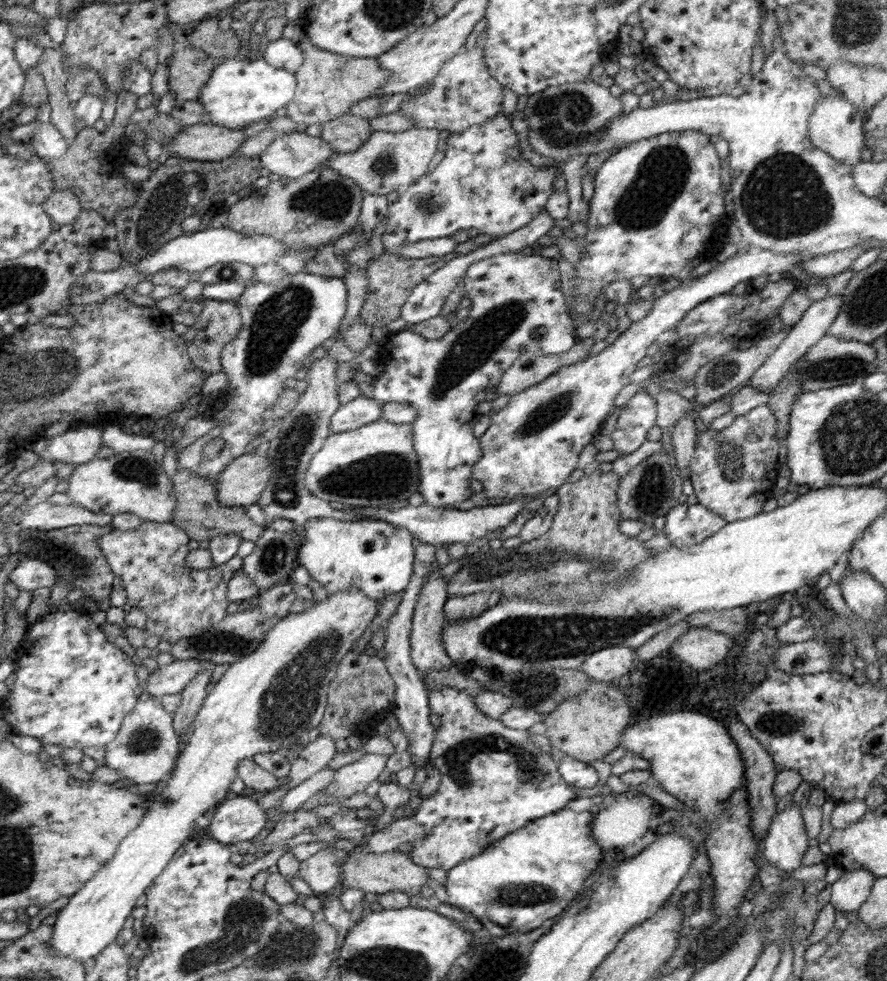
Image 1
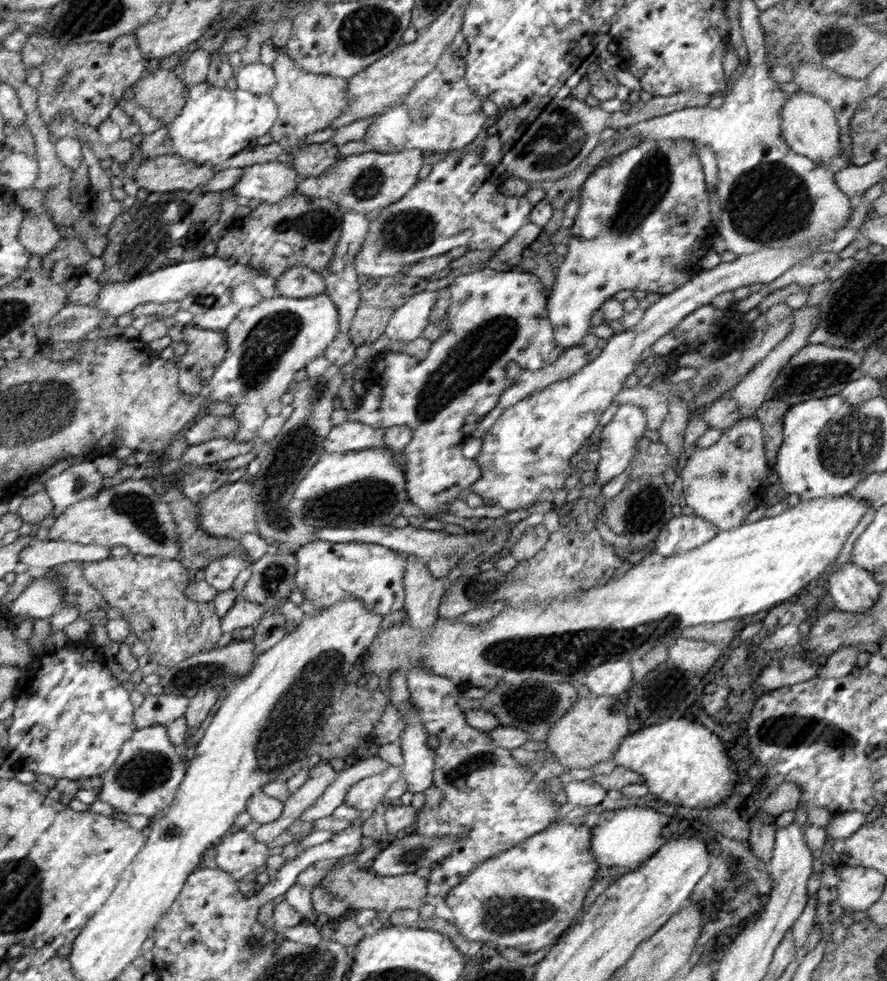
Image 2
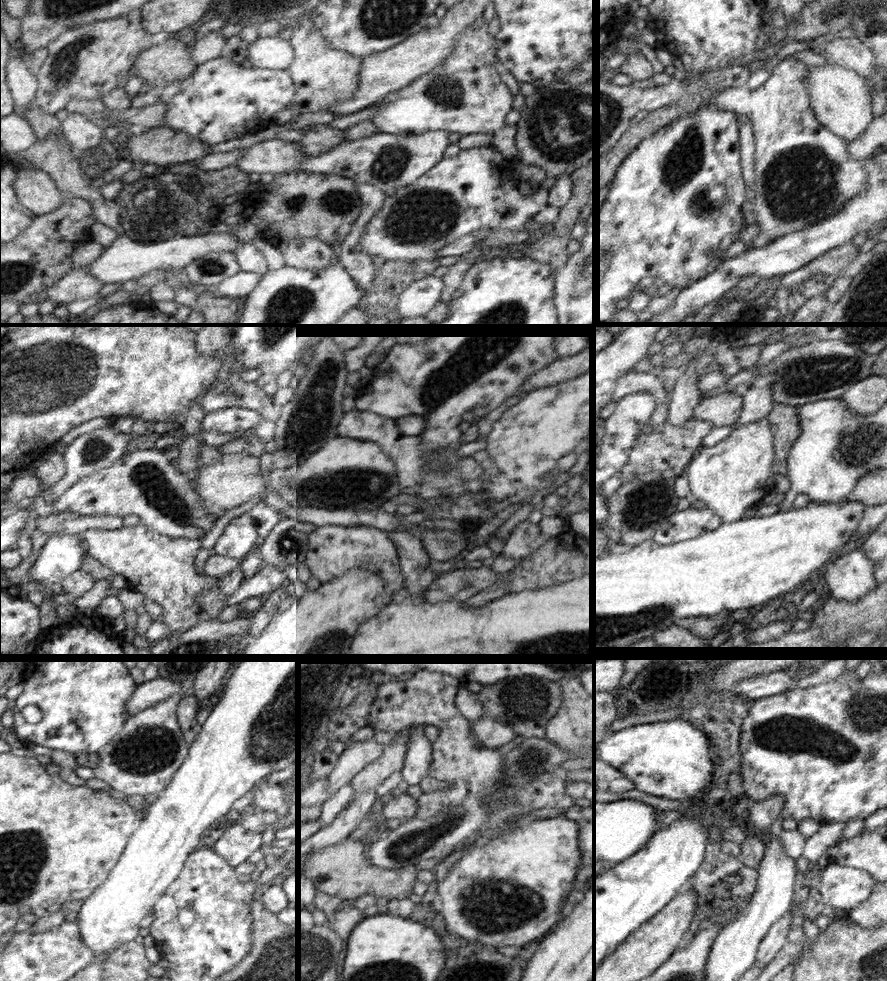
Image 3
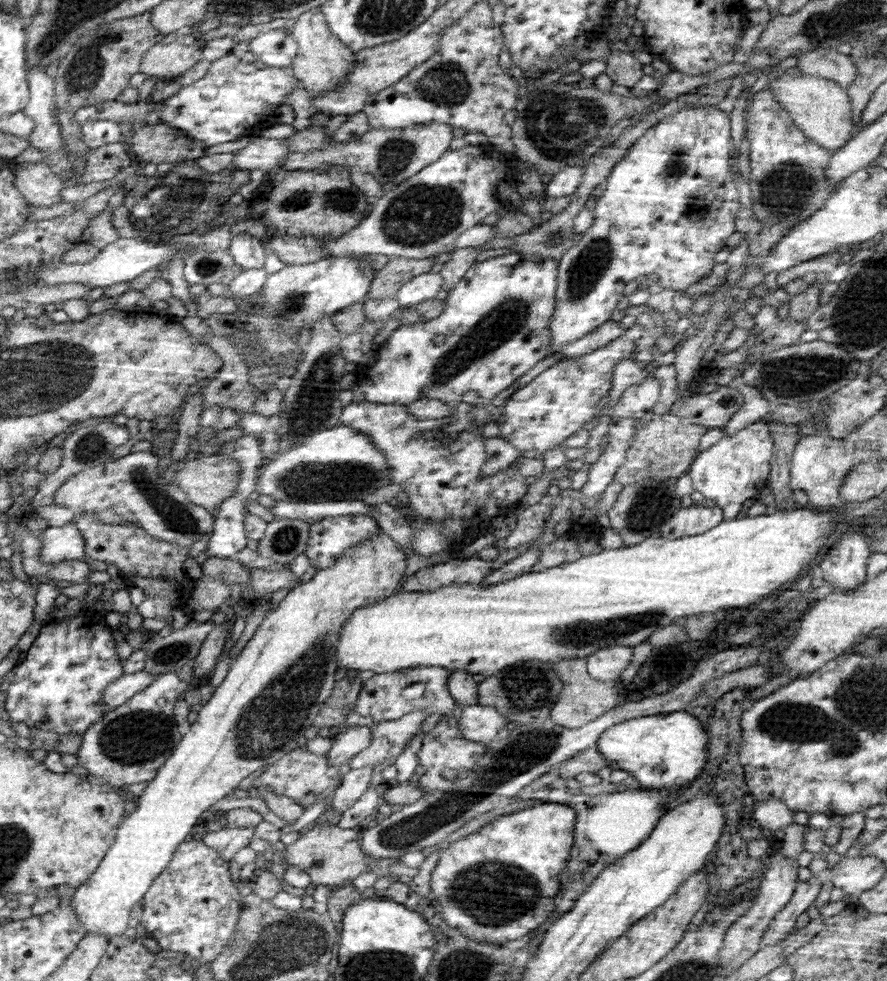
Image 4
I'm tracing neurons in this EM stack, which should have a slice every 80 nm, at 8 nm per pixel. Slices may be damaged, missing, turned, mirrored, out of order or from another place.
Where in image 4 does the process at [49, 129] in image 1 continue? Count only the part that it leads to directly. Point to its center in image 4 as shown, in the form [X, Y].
[21, 125]

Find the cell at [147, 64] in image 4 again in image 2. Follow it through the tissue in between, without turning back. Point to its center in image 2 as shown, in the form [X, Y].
[161, 94]

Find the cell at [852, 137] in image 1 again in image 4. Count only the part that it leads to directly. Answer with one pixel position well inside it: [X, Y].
[821, 108]

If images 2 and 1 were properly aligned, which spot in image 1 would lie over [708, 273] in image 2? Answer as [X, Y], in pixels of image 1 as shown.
[724, 263]

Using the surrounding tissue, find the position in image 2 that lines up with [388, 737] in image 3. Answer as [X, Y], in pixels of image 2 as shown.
[385, 750]

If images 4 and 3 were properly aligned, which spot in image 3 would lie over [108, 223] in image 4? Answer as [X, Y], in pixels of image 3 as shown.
[101, 223]

